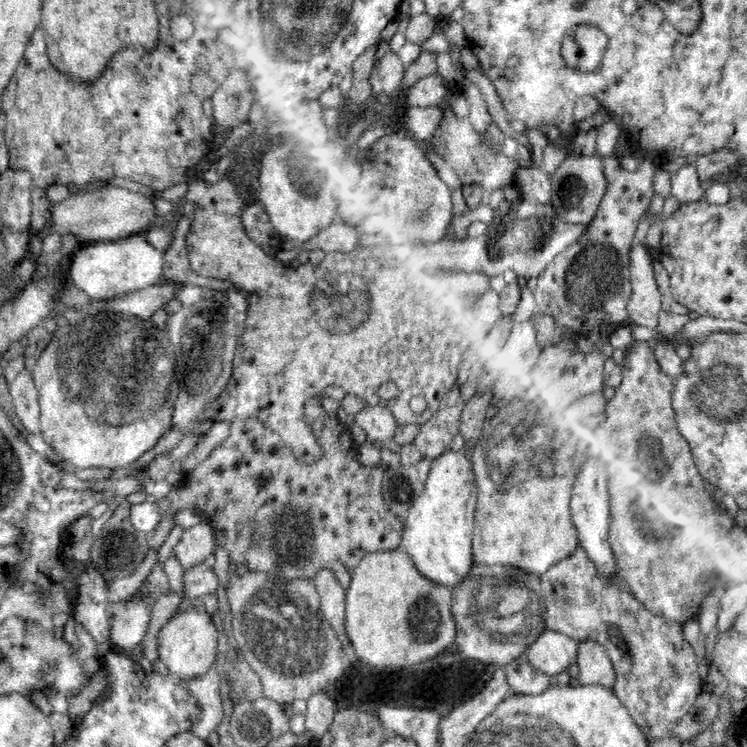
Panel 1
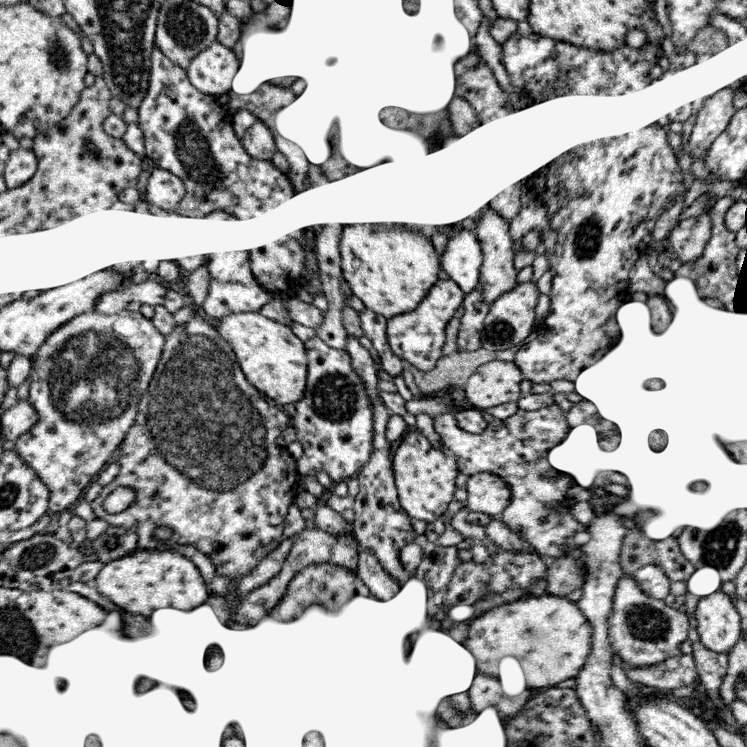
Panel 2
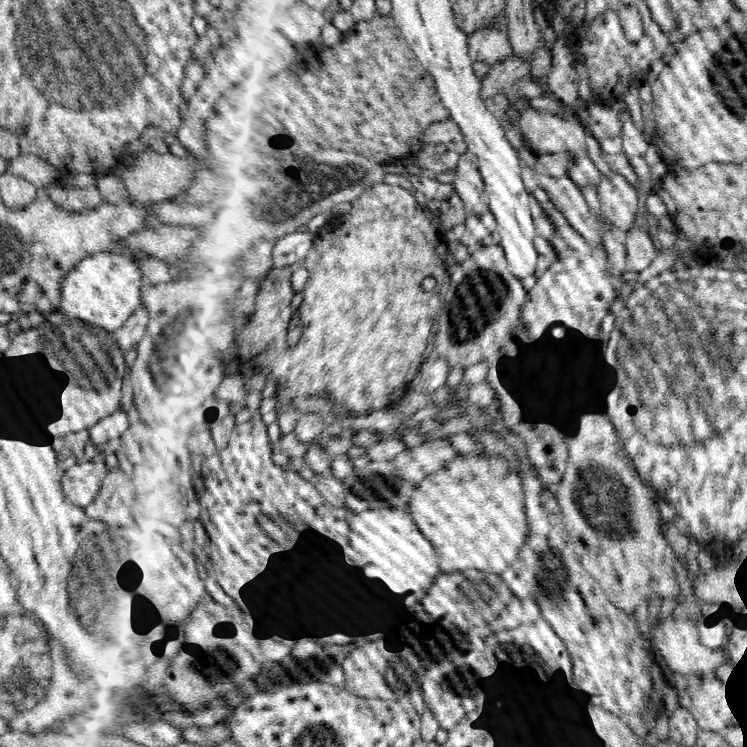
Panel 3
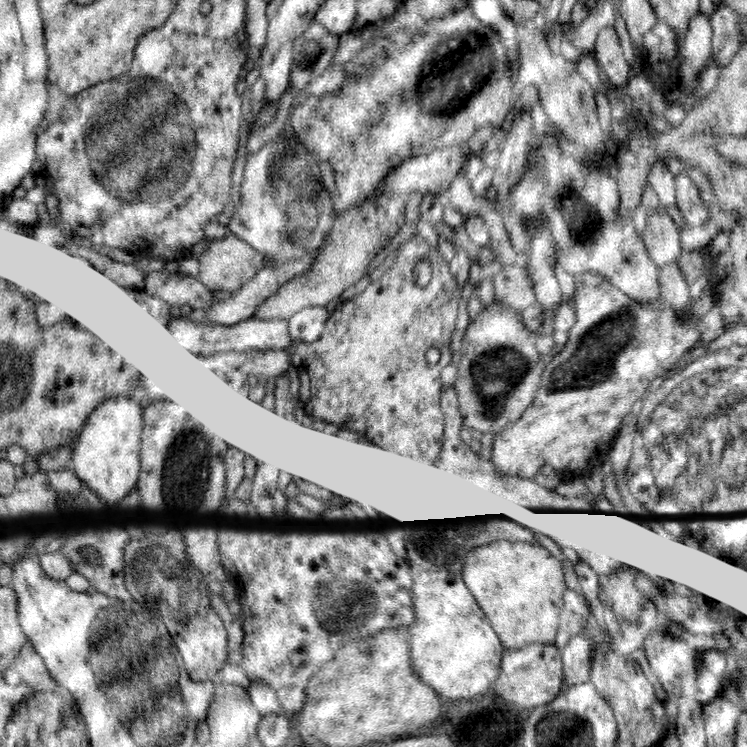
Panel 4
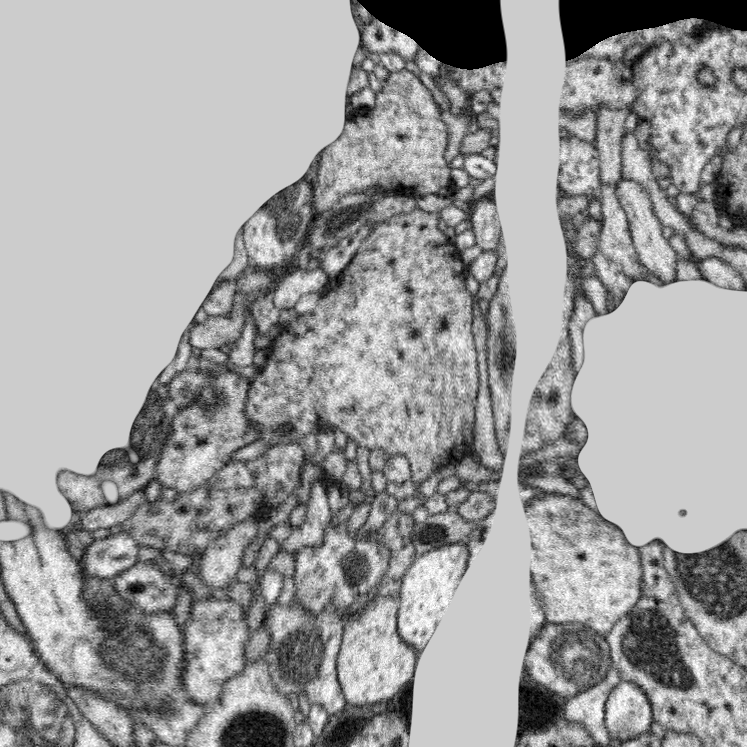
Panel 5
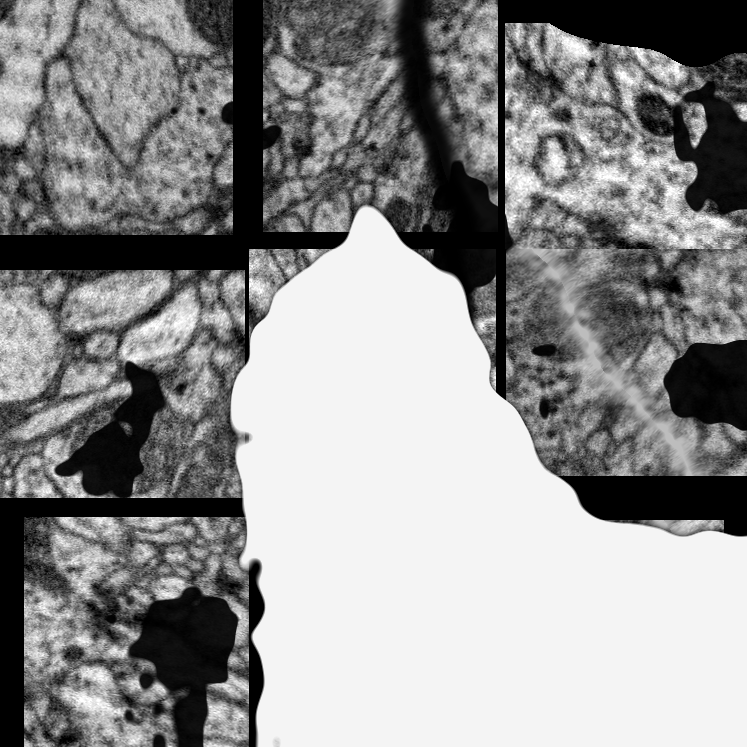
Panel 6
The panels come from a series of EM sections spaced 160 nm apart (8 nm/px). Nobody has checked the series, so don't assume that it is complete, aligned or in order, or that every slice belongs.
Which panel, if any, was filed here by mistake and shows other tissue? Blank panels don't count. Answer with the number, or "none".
2

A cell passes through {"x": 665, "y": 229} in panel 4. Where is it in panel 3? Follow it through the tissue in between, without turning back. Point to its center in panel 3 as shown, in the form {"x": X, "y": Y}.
{"x": 617, "y": 197}

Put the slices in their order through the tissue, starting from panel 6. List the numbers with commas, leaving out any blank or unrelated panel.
6, 1, 5, 3, 4

